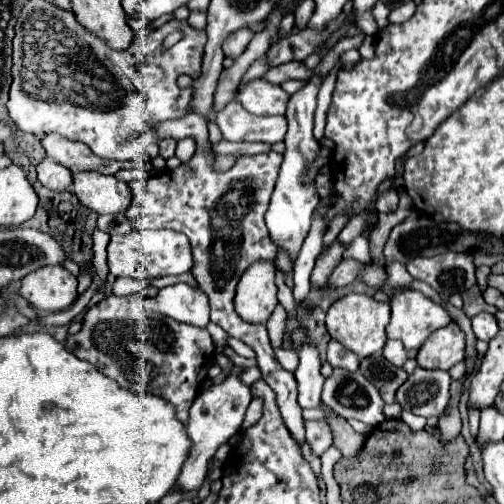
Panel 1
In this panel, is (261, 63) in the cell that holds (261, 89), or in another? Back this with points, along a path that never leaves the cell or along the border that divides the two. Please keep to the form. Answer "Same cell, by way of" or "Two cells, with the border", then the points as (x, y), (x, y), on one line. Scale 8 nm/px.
Two cells, with the border (240, 82), (243, 82), (243, 84), (245, 84), (245, 82), (249, 82), (249, 80), (255, 80), (255, 78), (263, 77)

